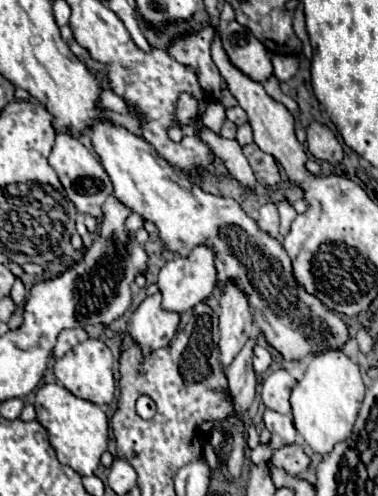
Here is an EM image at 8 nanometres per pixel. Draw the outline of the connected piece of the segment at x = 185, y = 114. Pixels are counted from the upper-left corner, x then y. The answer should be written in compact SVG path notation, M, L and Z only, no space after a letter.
M182 95L180 101L178 101L176 117L184 125L190 125L190 123L198 121L198 103L196 103L196 99L194 97L188 97L188 95Z

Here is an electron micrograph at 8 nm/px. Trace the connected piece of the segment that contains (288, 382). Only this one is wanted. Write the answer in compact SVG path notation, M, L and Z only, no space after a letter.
M278 369L272 375L268 375L262 383L262 401L268 409L276 409L278 413L288 415L290 413L290 391L296 385L296 379L286 371Z

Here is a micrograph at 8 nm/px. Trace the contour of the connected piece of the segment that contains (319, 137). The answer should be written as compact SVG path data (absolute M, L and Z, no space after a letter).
M312 123L306 129L308 135L308 151L314 155L316 161L320 163L340 163L344 157L342 145L338 143L338 139L334 137L334 133L318 123Z

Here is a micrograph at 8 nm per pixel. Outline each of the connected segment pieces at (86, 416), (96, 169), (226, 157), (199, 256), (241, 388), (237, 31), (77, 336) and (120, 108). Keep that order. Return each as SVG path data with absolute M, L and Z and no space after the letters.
M60 383L42 385L36 393L34 409L36 409L36 421L48 431L48 439L58 455L58 461L72 467L82 477L94 475L96 467L100 465L100 455L108 447L106 413L98 405L72 395Z
M58 133L52 153L48 157L48 163L58 173L60 183L64 185L64 191L66 191L68 199L76 205L76 209L82 213L90 213L92 217L98 219L102 215L102 203L106 201L108 195L112 195L112 183L106 175L104 167L100 165L100 161L74 135Z
M202 129L202 135L200 135L212 149L212 153L224 161L228 173L238 179L242 185L246 185L248 189L254 189L256 187L256 177L242 153L242 147L232 141L232 139L224 139L224 137L218 137L216 133L212 133L210 129Z
M196 245L188 257L174 257L160 269L158 275L158 289L162 291L162 307L168 311L184 313L194 305L202 303L206 297L214 293L218 285L216 267L214 267L214 249L210 245Z
M256 337L248 339L248 345L234 357L228 367L228 385L230 395L234 399L234 407L244 413L252 405L254 389L256 389L256 373L252 369L252 349L256 347Z
M236 21L222 25L220 39L224 51L234 67L238 67L252 81L264 83L272 75L272 61L264 45Z
M66 329L60 333L58 341L56 341L56 347L54 347L54 357L60 359L64 353L72 351L80 341L86 341L88 335L84 329Z
M104 87L104 89L100 91L100 103L102 103L102 107L108 107L108 109L112 109L112 111L118 111L118 113L122 113L122 115L130 115L128 105L126 105L120 97L116 97L116 95L112 93L112 89L108 89L108 87Z

